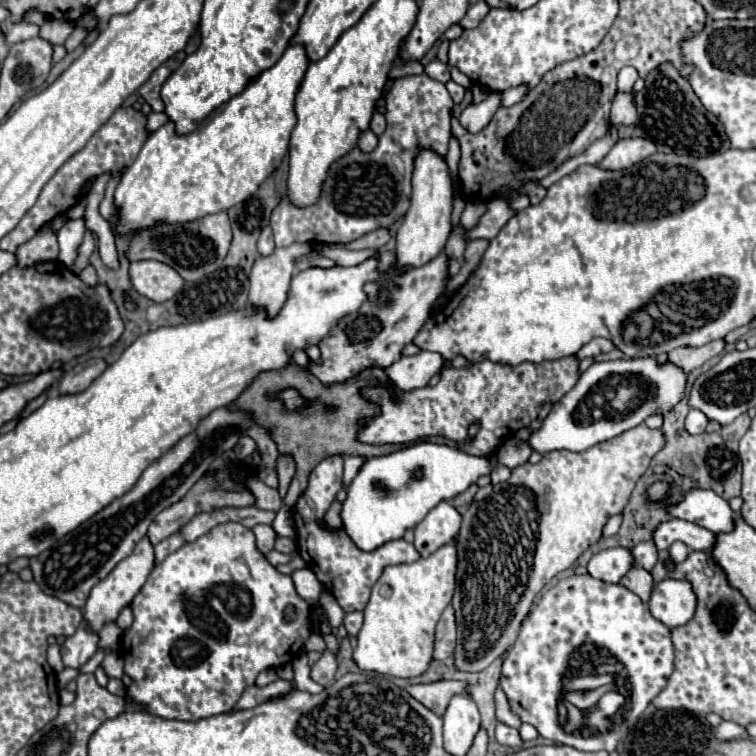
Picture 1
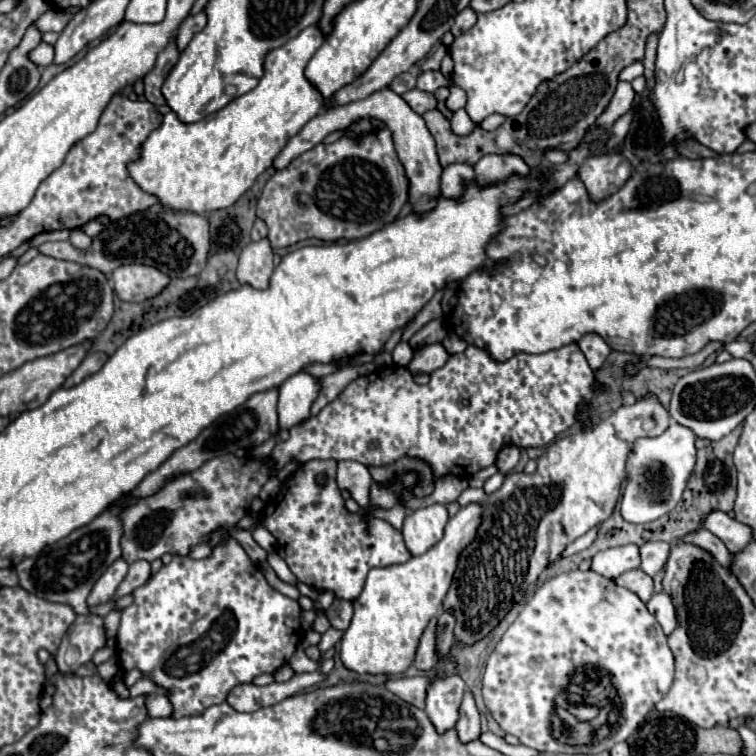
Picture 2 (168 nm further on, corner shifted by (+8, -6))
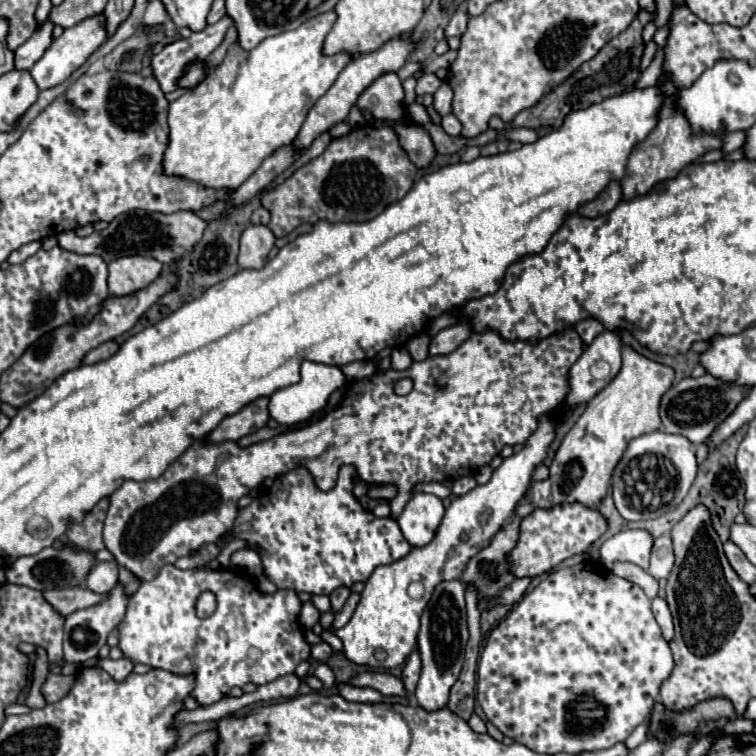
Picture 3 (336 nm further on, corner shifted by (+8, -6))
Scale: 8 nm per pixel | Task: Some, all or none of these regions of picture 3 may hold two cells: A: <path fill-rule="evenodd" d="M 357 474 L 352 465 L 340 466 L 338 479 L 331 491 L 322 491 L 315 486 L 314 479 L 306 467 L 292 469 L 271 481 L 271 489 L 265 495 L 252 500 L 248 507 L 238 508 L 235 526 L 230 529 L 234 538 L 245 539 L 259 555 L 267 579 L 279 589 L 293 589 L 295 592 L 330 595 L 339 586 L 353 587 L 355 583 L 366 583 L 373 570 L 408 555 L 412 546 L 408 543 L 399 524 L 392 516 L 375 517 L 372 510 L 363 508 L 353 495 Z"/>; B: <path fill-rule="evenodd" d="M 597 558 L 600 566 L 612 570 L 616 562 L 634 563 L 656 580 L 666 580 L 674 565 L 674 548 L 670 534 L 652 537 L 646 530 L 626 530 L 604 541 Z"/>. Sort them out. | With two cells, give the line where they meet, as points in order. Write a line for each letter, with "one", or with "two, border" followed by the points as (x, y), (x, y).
A: one
B: two, border (654, 538), (649, 554), (647, 569)

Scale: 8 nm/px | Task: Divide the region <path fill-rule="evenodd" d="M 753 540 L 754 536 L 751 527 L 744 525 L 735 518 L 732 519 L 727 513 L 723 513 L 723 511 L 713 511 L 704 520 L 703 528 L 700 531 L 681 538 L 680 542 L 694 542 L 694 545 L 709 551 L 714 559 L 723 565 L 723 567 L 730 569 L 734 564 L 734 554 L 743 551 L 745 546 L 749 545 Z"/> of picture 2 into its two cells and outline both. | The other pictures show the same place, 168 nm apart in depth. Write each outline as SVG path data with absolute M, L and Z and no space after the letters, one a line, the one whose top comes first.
M713 511L703 522L703 528L719 537L731 553L740 553L754 540L753 530L748 525L729 517L723 511Z
M702 528L697 533L687 535L685 538L681 538L680 542L694 542L694 545L709 551L714 559L727 569L732 568L734 564L734 554L731 553L731 550L727 549L719 537L707 529Z

